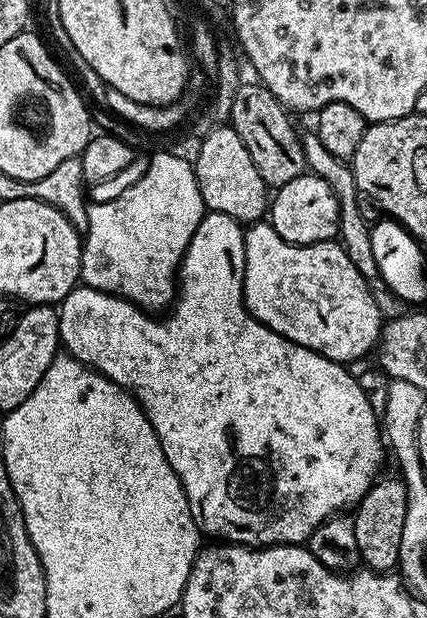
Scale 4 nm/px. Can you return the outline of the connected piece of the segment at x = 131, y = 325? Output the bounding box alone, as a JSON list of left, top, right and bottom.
[58,211,386,547]

